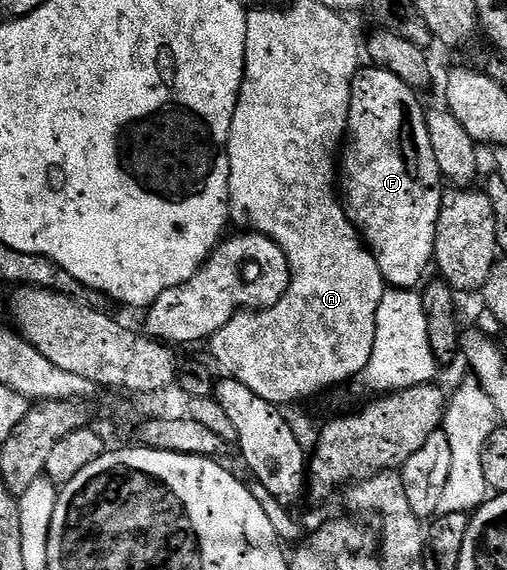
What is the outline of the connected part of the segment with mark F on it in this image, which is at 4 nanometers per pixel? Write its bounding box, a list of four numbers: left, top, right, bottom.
[340,67,444,290]

